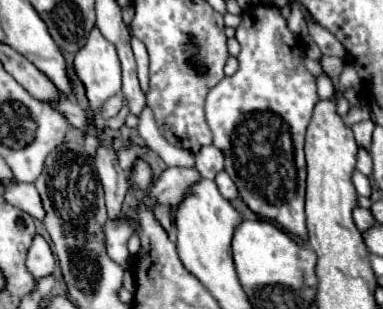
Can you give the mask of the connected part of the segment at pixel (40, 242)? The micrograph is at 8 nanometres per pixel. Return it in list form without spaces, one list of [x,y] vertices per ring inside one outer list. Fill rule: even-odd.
[[[36,237],[28,249],[28,257],[26,257],[26,269],[30,271],[30,275],[38,281],[42,277],[48,277],[54,273],[56,269],[56,257],[50,249],[50,245],[44,241],[44,237]]]

